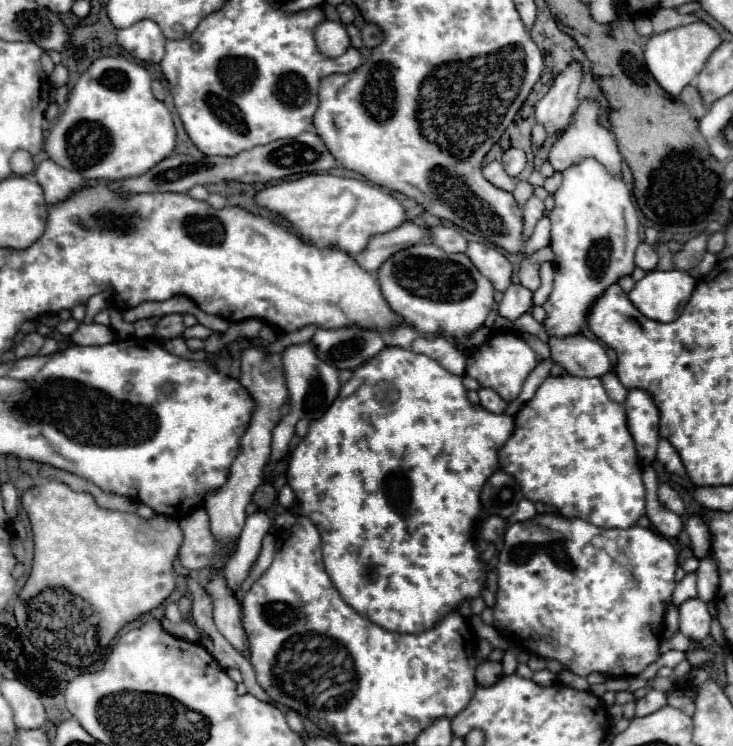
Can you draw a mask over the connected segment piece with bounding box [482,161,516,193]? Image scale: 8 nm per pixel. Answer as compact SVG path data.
M492 161L492 163L484 165L482 173L484 173L484 177L486 177L492 185L496 185L496 187L508 191L508 193L514 191L514 185L516 185L516 183L514 183L514 179L512 179L504 169L502 169L500 161Z

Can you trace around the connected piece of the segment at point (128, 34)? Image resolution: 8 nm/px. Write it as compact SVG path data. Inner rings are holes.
M144 19L126 29L120 29L118 43L136 59L148 63L160 63L160 59L164 57L166 37L158 27L158 23Z

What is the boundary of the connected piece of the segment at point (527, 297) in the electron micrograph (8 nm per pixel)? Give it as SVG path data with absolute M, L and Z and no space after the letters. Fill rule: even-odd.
M510 285L502 293L502 301L498 305L498 313L508 321L516 321L520 315L532 309L532 291L522 285Z

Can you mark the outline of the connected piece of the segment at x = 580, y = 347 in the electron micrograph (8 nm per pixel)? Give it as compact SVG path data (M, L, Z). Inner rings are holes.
M574 335L566 339L550 337L548 345L550 361L544 361L548 367L554 363L576 377L602 377L610 371L606 349L596 339L590 339L586 335Z

